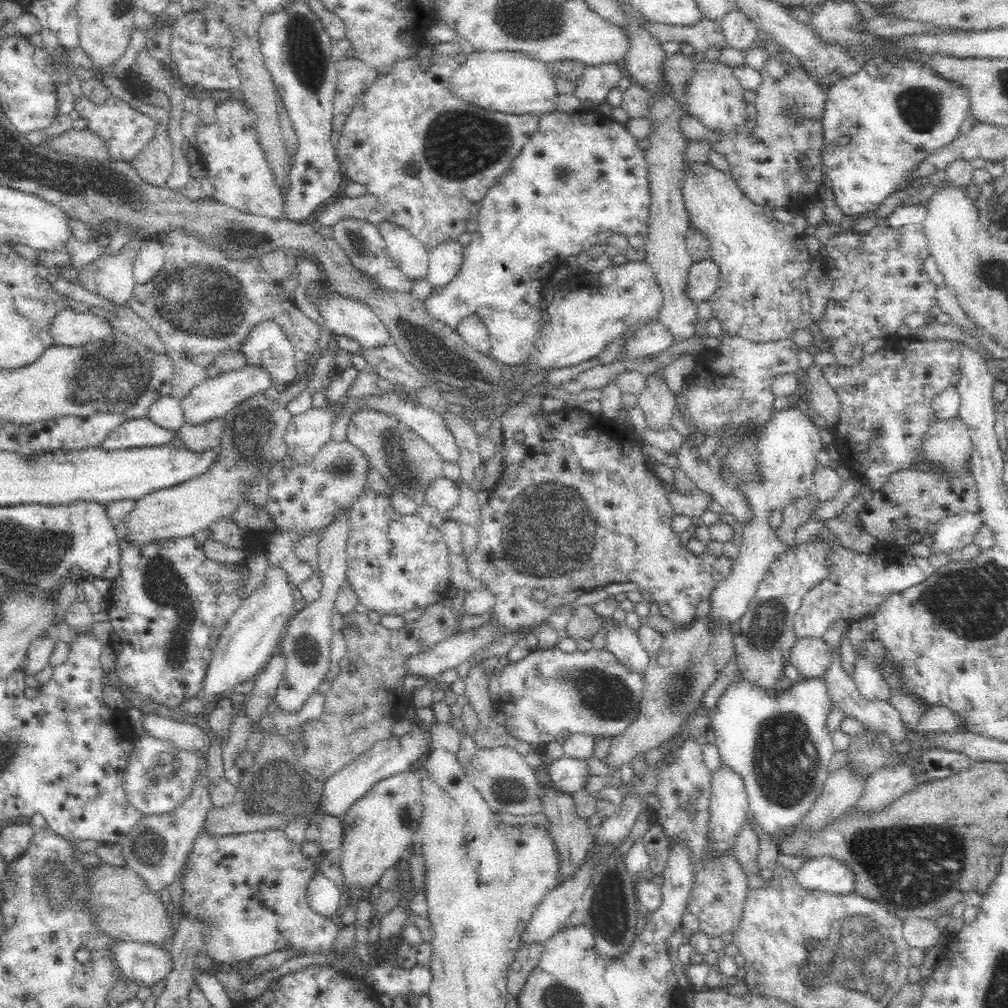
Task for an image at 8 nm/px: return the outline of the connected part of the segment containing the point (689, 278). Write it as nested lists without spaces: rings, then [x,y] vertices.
[[[712,260],[693,261],[686,275],[684,298],[698,305],[708,302],[716,290],[719,279],[719,269]]]

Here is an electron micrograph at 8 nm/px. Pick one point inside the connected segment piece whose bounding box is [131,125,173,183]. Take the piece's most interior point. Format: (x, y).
(154, 162)

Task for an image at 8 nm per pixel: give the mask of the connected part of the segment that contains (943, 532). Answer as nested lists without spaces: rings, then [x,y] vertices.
[[[980,509],[963,510],[944,518],[934,534],[934,553],[946,552],[971,544],[974,536],[985,526],[985,517]]]

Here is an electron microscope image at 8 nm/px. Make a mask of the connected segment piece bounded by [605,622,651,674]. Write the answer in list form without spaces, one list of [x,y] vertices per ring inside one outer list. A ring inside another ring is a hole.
[[[624,622],[610,628],[605,646],[632,672],[638,674],[646,672],[651,654],[642,646],[636,631],[627,627]]]

